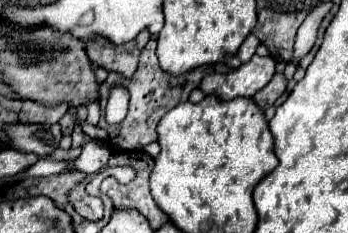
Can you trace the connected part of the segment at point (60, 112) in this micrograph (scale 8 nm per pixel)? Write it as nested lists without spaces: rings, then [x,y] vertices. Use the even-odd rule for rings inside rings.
[[[23,101],[19,123],[57,123],[65,113],[67,113],[65,105],[57,105],[57,109],[45,109],[35,101]]]

